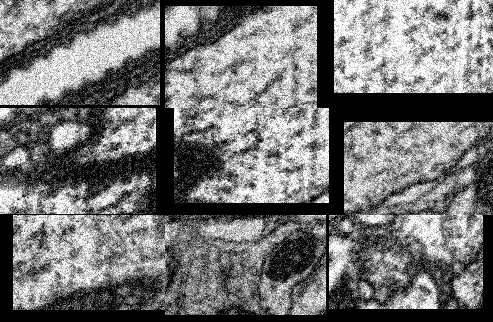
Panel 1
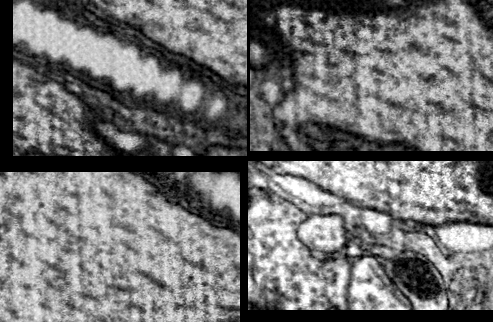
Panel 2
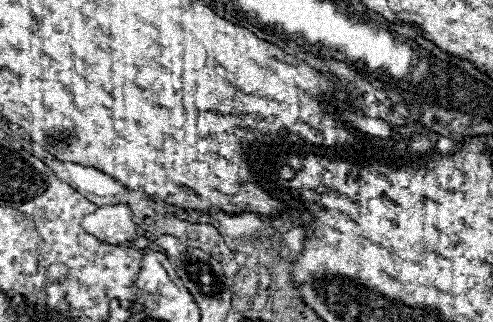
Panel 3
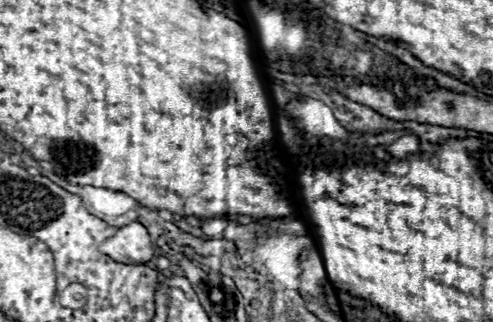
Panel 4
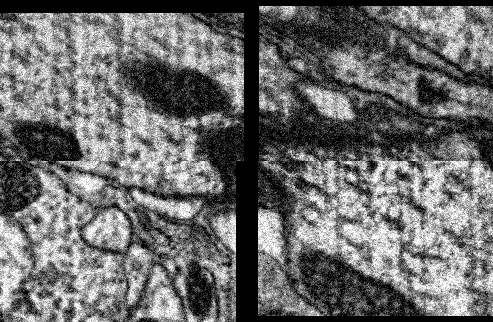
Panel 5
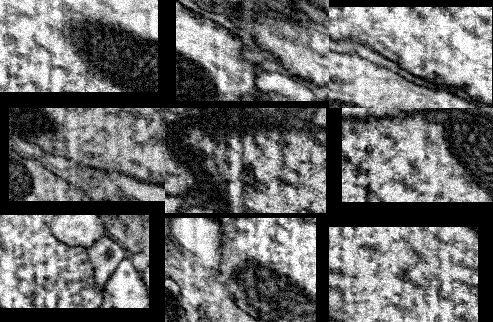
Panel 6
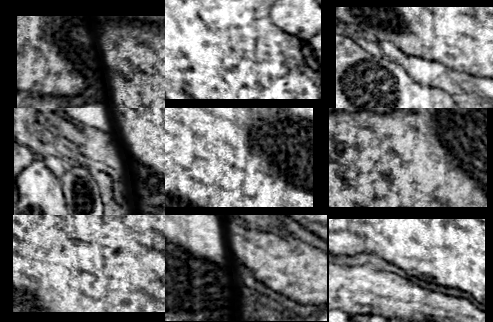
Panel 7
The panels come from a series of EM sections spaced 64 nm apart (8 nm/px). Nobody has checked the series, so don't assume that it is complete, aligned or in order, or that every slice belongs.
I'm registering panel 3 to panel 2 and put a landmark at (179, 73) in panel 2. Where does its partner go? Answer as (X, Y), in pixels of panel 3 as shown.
(453, 69)

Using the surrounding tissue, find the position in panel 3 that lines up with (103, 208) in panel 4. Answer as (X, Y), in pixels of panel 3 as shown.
(89, 188)

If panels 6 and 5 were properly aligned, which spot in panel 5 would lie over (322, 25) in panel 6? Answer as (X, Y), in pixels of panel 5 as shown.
(351, 31)

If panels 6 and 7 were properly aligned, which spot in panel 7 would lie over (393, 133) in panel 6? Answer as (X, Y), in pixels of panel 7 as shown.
(392, 133)

